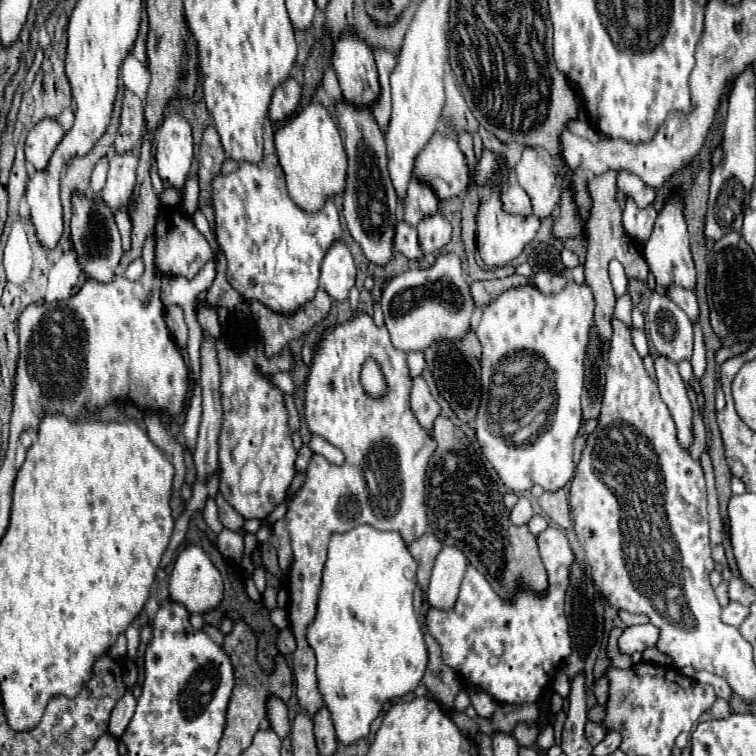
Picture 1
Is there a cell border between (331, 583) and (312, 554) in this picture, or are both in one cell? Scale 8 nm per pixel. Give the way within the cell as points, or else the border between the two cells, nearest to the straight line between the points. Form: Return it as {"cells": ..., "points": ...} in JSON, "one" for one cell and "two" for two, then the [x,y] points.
{"cells":"two","points":[[314,619],[317,613],[319,592],[321,589],[323,570],[327,561],[327,552],[330,537],[334,533],[346,533]]}

